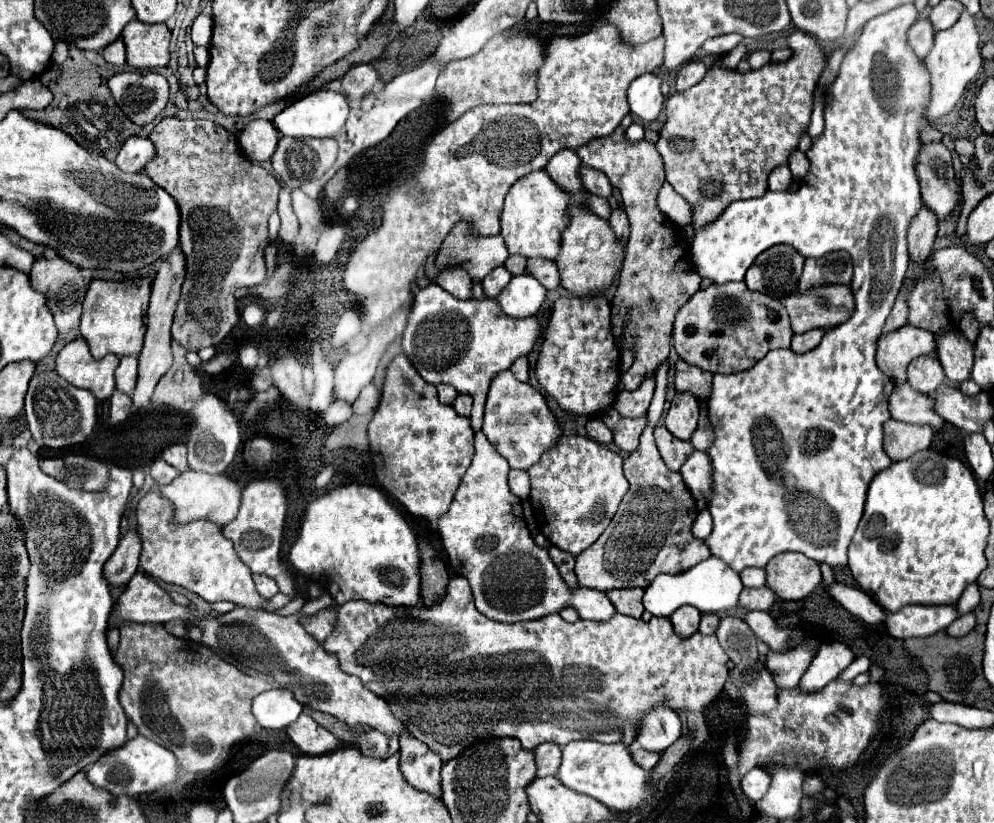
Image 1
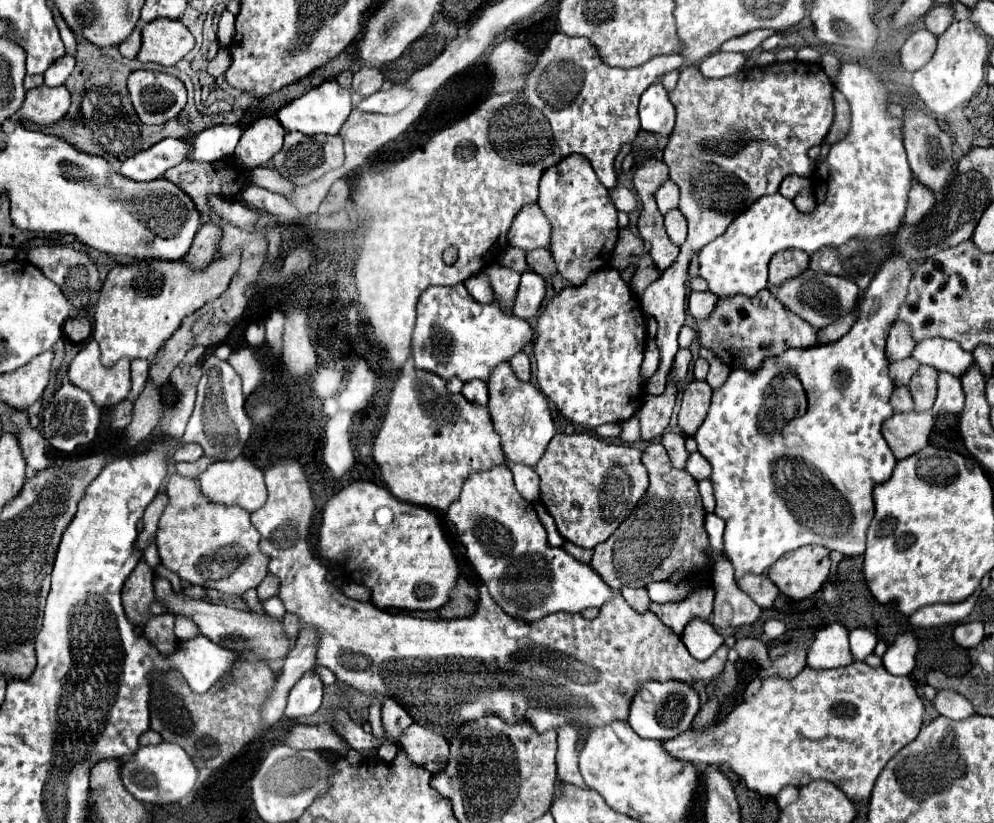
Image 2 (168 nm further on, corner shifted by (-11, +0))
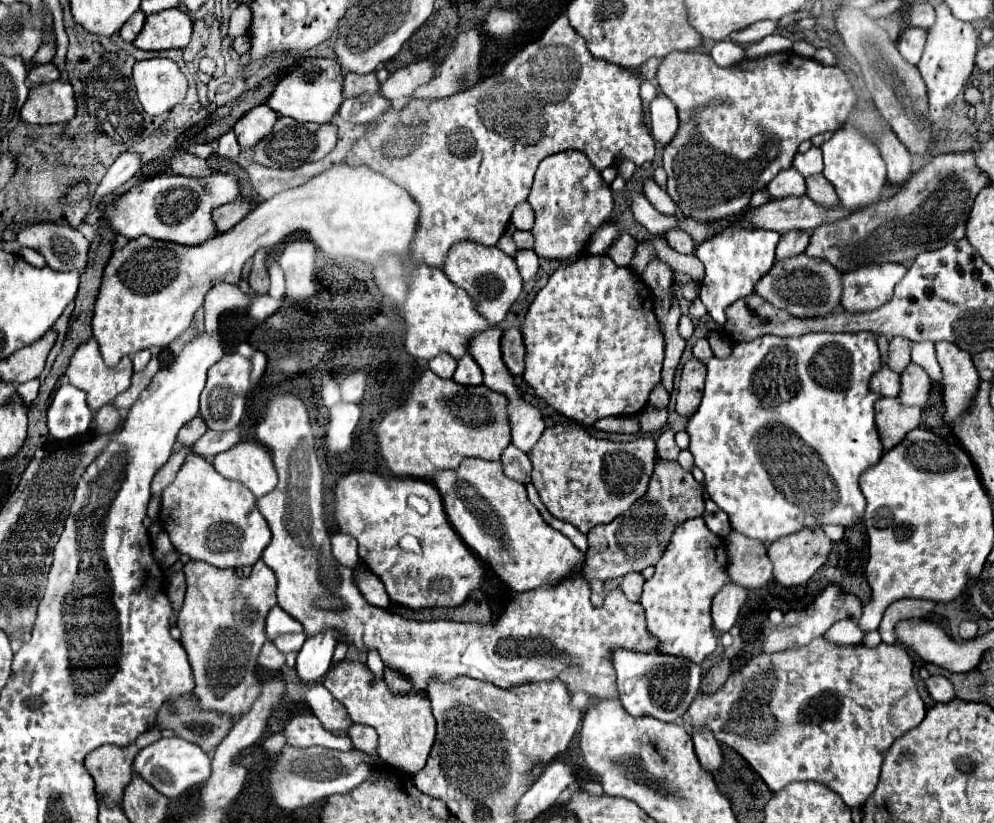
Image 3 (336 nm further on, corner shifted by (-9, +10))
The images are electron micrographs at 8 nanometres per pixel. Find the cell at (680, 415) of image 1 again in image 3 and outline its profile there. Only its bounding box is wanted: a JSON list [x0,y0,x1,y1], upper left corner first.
[677,358,707,418]

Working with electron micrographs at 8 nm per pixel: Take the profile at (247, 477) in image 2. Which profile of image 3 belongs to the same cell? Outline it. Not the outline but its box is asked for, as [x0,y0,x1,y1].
[211,442,277,498]

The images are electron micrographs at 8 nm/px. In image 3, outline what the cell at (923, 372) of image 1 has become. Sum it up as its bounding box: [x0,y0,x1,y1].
[899,362,931,408]

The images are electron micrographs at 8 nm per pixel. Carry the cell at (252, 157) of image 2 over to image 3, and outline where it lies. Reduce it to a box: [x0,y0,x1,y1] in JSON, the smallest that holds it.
[233,104,277,148]

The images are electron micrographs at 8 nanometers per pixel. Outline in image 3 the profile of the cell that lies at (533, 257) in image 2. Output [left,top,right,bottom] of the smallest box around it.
[513,230,535,250]

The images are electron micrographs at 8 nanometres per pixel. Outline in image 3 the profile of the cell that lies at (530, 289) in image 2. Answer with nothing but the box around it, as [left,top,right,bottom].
[515,250,539,282]

